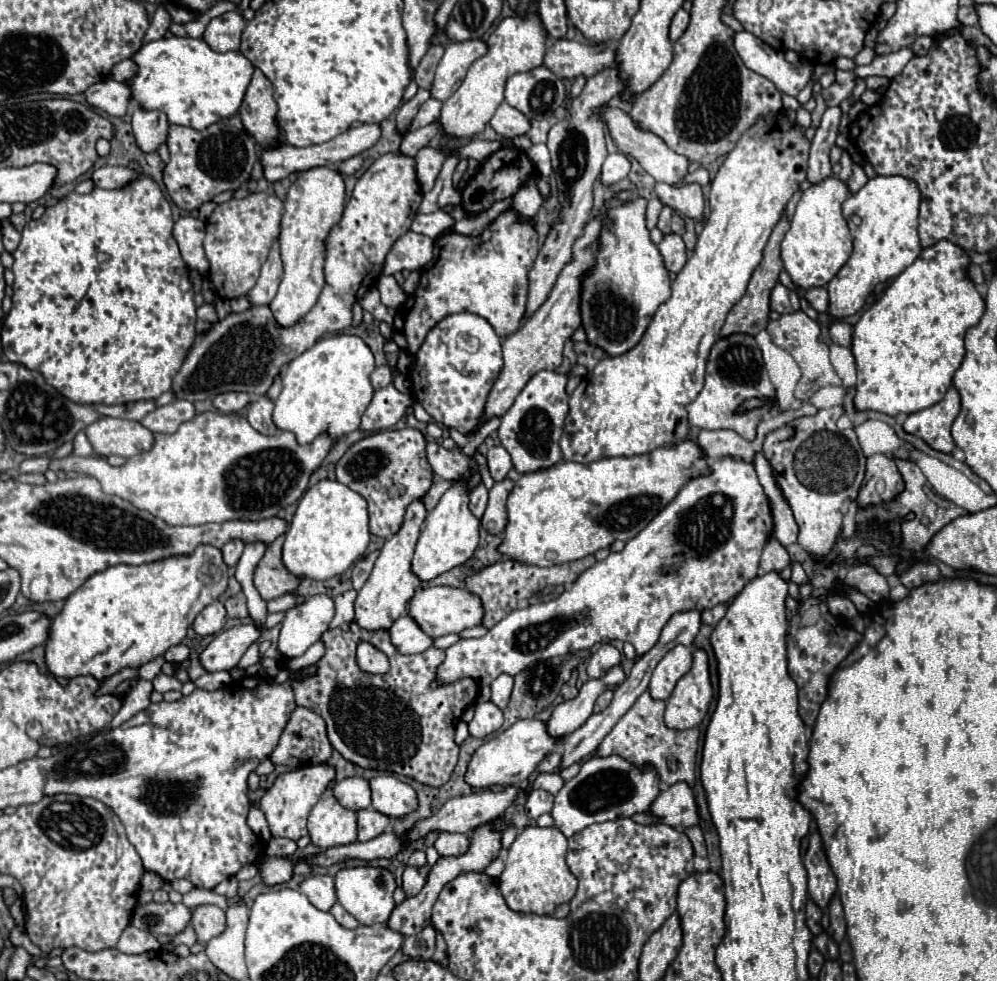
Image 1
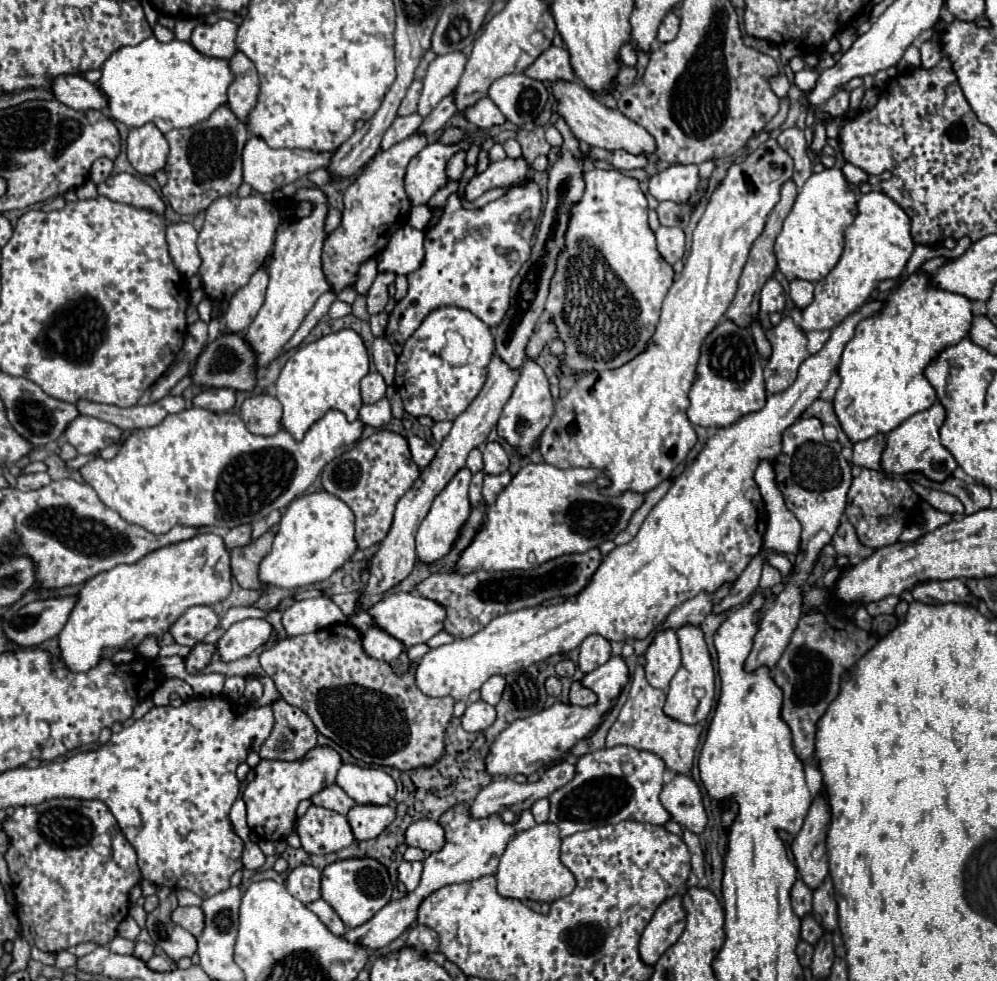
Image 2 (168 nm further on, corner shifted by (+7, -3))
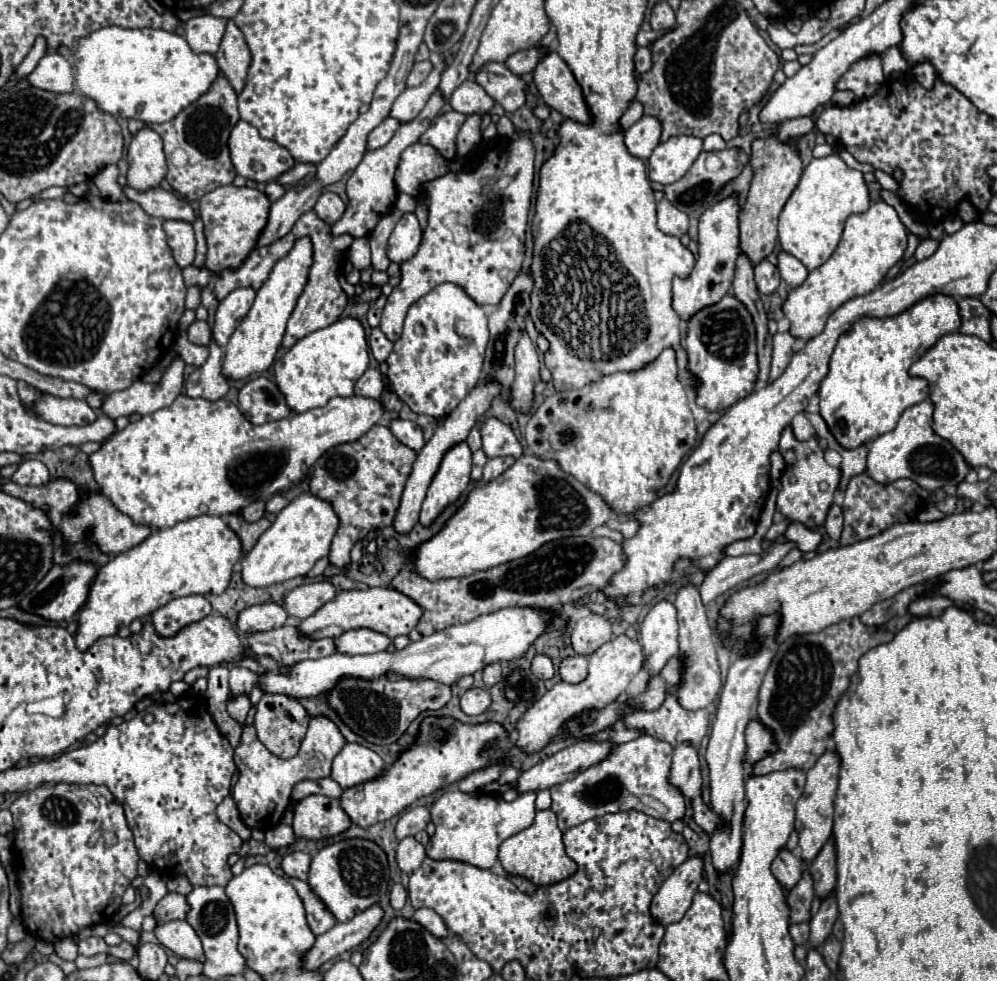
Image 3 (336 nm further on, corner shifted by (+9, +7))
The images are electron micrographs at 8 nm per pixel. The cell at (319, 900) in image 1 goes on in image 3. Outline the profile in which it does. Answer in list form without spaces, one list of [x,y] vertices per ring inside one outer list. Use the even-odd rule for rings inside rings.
[[[290,852],[290,854],[286,854],[282,858],[280,866],[288,876],[306,880],[308,878],[308,868],[310,868],[310,854],[306,854],[306,852]]]

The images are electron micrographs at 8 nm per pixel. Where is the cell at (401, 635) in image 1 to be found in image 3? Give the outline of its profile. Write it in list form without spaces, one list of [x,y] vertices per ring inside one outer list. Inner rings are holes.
[[[358,628],[338,636],[334,640],[334,646],[340,654],[372,654],[386,650],[390,646],[390,638],[368,628]]]

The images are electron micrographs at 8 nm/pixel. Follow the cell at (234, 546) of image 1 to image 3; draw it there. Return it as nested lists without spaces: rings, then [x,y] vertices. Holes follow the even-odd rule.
[[[256,500],[252,504],[248,504],[244,510],[242,510],[242,516],[248,520],[248,522],[256,522],[264,516],[266,512],[266,502],[264,500]]]

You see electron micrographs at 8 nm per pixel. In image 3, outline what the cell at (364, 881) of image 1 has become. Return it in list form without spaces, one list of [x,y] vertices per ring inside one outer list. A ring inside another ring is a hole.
[[[364,838],[340,840],[324,846],[312,856],[308,872],[308,884],[312,892],[324,902],[338,922],[348,922],[358,912],[378,904],[388,892],[388,880],[388,860],[384,850],[376,842]]]

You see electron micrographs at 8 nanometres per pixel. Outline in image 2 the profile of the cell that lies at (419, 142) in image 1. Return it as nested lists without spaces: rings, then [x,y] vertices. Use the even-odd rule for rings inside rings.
[[[450,94],[450,96],[446,96],[446,98],[424,118],[424,122],[422,122],[420,128],[418,128],[418,134],[432,136],[436,130],[444,128],[444,124],[454,116],[454,112],[456,112],[456,106],[454,106],[452,94]]]

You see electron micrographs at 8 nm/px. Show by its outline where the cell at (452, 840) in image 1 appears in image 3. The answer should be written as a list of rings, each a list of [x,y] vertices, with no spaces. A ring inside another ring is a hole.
[[[416,806],[404,812],[396,824],[396,838],[402,840],[406,836],[414,836],[416,832],[424,830],[426,824],[430,822],[430,812],[426,806]]]

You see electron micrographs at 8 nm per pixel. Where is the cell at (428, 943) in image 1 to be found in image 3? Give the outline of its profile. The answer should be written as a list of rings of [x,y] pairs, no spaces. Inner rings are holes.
[[[418,908],[416,912],[414,912],[414,918],[412,920],[416,920],[416,922],[420,922],[430,934],[434,934],[436,938],[446,938],[446,936],[450,936],[450,930],[448,930],[448,926],[446,926],[446,922],[432,910],[432,908]]]

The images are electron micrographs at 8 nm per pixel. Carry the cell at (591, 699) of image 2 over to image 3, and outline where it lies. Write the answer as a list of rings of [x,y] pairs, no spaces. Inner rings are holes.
[[[568,656],[560,662],[560,678],[570,684],[578,684],[588,674],[588,658],[586,656]]]

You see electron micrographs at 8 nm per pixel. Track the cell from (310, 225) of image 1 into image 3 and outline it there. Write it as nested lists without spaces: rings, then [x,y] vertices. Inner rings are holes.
[[[310,238],[296,240],[294,248],[280,262],[276,262],[276,266],[272,268],[264,286],[256,292],[256,298],[254,298],[250,312],[240,322],[240,326],[234,330],[234,334],[226,346],[226,354],[224,354],[224,362],[222,362],[222,374],[228,380],[244,380],[244,378],[248,378],[252,374],[260,374],[272,366],[276,352],[280,348],[282,336],[286,332],[288,316],[292,314],[296,300],[308,282],[310,266],[312,266]]]

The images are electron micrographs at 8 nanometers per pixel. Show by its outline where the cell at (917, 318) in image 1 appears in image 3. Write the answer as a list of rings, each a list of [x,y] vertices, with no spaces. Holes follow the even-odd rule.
[[[936,294],[920,300],[912,308],[892,318],[860,318],[846,334],[842,334],[838,338],[834,354],[830,356],[828,374],[818,388],[820,416],[824,418],[836,442],[846,450],[868,444],[874,438],[894,430],[900,414],[906,408],[924,402],[928,398],[928,382],[924,378],[912,378],[908,370],[918,358],[922,358],[922,354],[926,354],[926,350],[930,350],[930,346],[934,346],[934,342],[938,342],[938,338],[952,334],[958,328],[960,328],[960,316],[954,298]]]

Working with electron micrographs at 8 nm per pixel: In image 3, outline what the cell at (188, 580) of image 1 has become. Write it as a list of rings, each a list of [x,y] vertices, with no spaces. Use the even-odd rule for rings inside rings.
[[[196,516],[172,528],[152,530],[144,542],[114,556],[98,570],[88,602],[78,614],[78,650],[86,650],[102,636],[118,634],[122,626],[152,614],[178,596],[222,594],[240,556],[242,542],[220,516]]]

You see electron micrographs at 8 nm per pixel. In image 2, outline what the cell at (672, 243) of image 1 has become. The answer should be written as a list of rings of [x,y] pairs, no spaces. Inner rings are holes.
[[[660,226],[656,230],[656,244],[658,252],[668,264],[674,264],[684,256],[684,232],[680,228]]]

